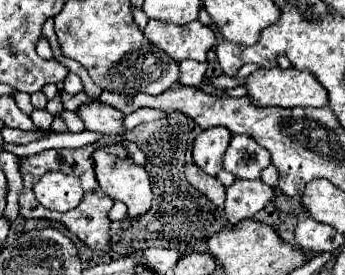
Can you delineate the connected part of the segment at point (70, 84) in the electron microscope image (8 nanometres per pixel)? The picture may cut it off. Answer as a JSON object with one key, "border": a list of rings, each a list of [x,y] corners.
{"border":[[[69,73],[69,75],[65,77],[63,85],[65,85],[65,89],[63,89],[63,91],[71,93],[71,95],[75,95],[75,93],[81,93],[81,91],[83,91],[83,83],[81,83],[79,75],[75,75],[75,73]]]}

